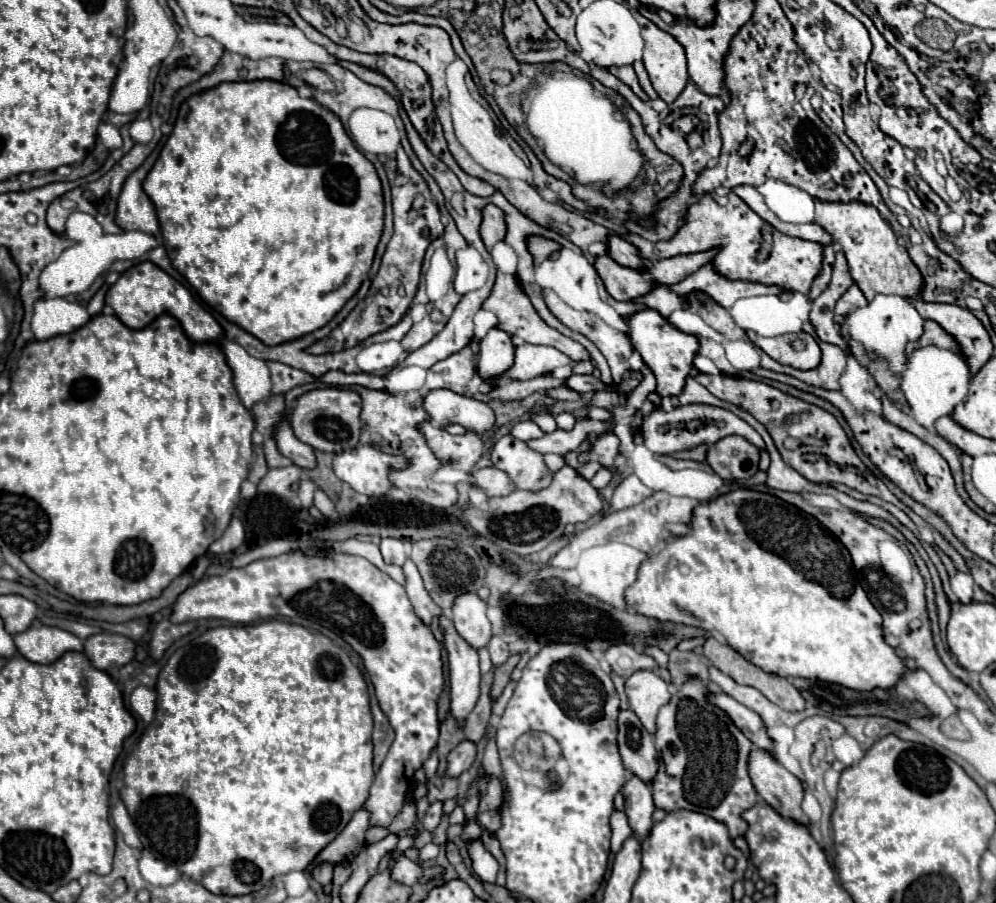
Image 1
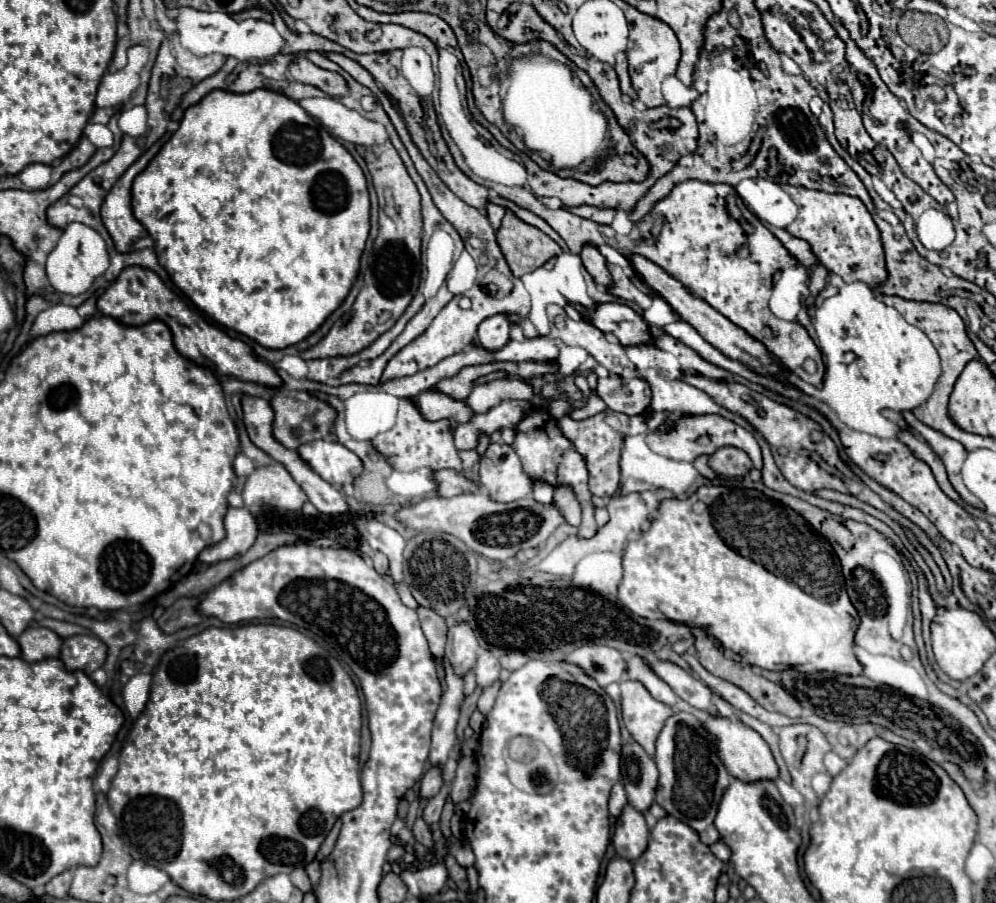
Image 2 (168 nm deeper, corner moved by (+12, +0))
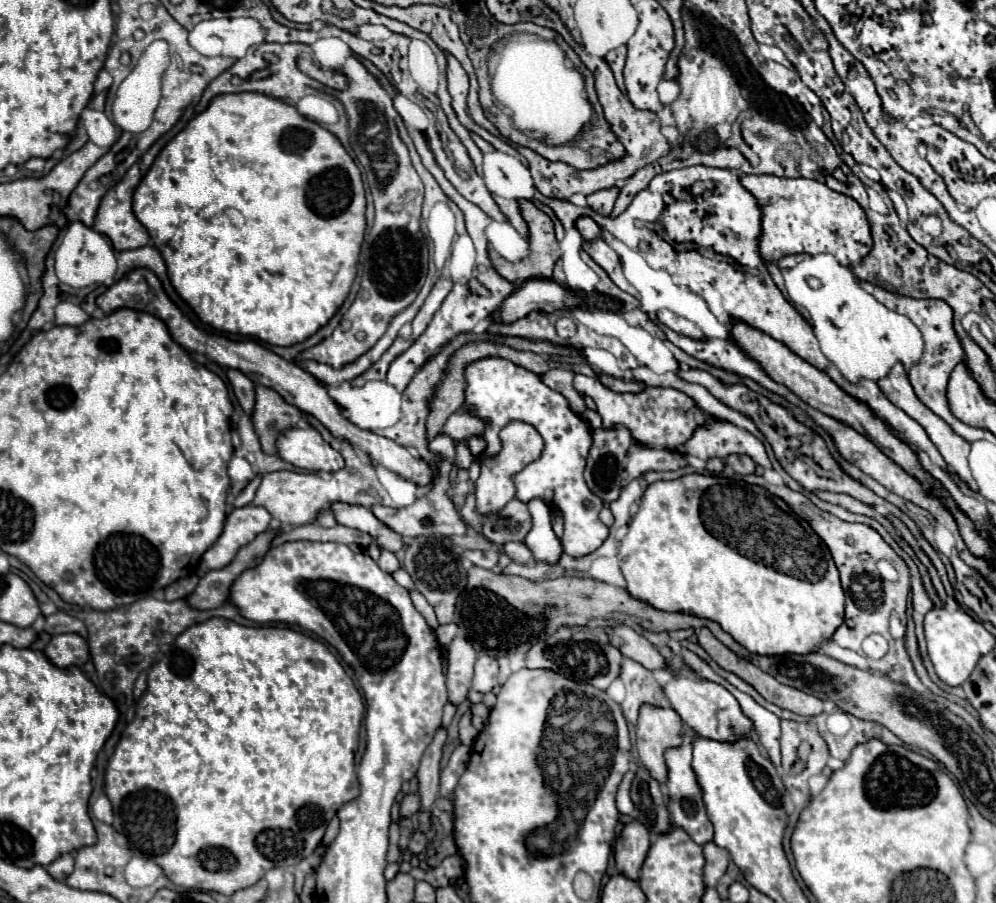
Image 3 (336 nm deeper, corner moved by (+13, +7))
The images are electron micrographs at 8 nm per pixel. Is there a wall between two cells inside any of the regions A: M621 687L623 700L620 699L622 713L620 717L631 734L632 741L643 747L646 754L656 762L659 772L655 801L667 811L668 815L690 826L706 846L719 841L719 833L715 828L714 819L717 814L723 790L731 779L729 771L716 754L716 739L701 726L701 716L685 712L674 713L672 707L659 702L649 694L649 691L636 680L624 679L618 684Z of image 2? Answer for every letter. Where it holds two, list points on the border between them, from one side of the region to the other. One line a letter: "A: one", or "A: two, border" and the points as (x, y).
A: two, border (673, 712), (664, 722), (656, 737), (654, 758)

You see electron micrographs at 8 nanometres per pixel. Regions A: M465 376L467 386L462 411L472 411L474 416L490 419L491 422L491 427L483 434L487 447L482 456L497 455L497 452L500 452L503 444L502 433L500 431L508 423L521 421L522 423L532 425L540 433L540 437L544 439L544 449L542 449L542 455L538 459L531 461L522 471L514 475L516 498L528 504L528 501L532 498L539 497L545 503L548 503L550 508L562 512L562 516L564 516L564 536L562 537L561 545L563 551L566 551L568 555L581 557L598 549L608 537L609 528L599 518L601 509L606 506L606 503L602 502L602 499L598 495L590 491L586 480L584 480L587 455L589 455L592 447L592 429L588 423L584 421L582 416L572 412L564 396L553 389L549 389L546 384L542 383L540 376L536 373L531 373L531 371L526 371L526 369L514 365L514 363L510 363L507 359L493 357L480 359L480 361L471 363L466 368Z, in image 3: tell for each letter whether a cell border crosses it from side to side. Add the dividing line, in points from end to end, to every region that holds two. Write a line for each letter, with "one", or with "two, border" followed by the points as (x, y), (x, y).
A: one

